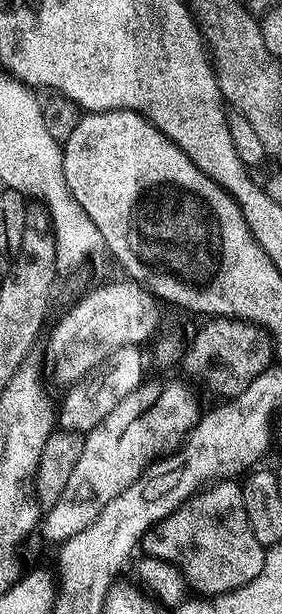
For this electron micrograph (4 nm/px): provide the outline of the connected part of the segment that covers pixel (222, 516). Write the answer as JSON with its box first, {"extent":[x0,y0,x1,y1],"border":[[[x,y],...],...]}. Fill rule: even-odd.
{"extent":[141,480,265,598],"border":[[[220,480],[219,483],[196,492],[172,516],[166,516],[160,524],[154,524],[143,535],[141,548],[146,555],[156,556],[175,565],[186,580],[188,589],[203,598],[223,596],[226,592],[232,592],[253,582],[253,578],[261,574],[265,562],[265,549],[261,542],[257,542],[253,526],[249,526],[243,490],[235,480]]]}

